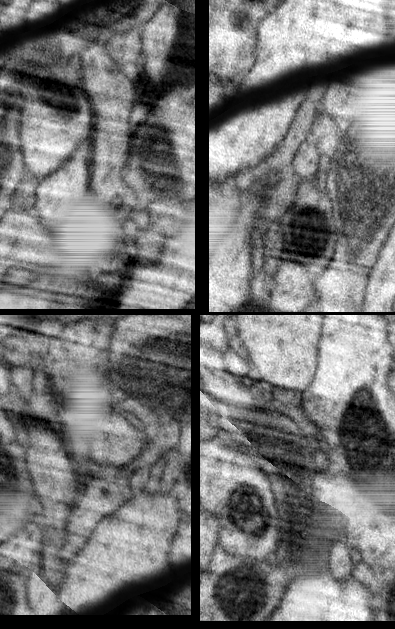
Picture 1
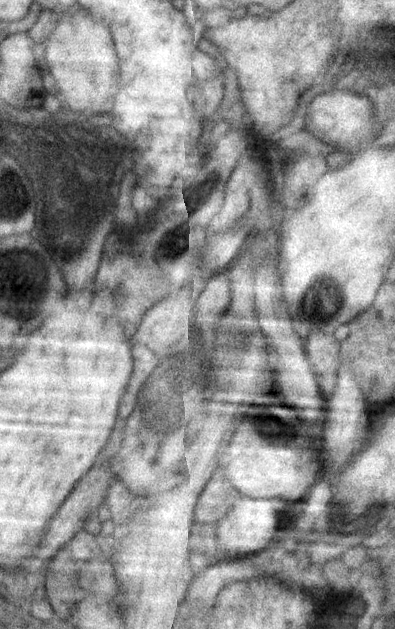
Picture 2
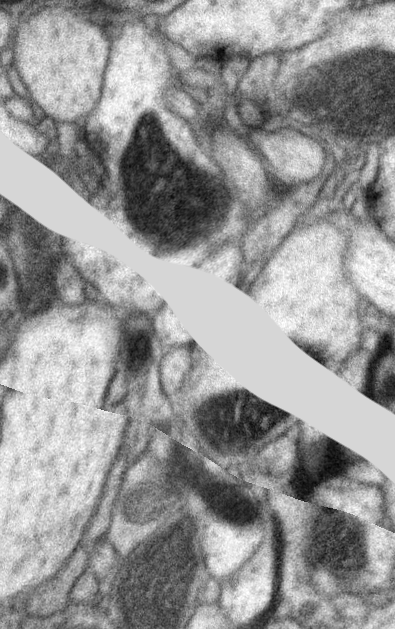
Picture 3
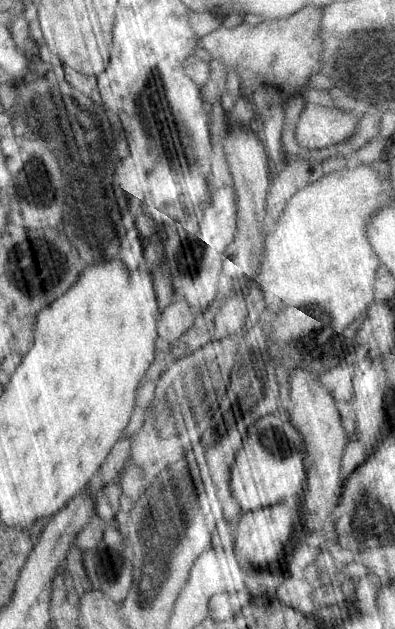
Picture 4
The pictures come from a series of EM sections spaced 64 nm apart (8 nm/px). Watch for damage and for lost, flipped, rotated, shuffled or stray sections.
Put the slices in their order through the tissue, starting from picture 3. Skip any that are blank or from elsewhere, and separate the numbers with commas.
3, 1, 4, 2

